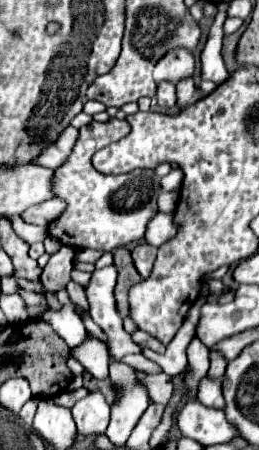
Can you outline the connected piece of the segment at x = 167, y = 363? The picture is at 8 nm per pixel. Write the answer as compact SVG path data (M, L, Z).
M200 299L200 301L196 301L194 305L192 305L192 309L188 311L188 315L186 315L186 321L184 321L184 325L180 327L180 331L176 333L176 337L170 341L170 345L166 347L166 351L164 353L152 353L150 349L144 349L144 355L148 357L148 359L152 359L154 363L158 363L160 367L162 367L162 371L164 373L168 373L170 377L174 377L174 375L180 375L184 369L186 369L186 347L188 347L188 343L192 341L192 337L194 337L194 329L196 329L196 323L198 323L198 311L200 311L200 307L202 307L202 303L206 303L204 299Z

